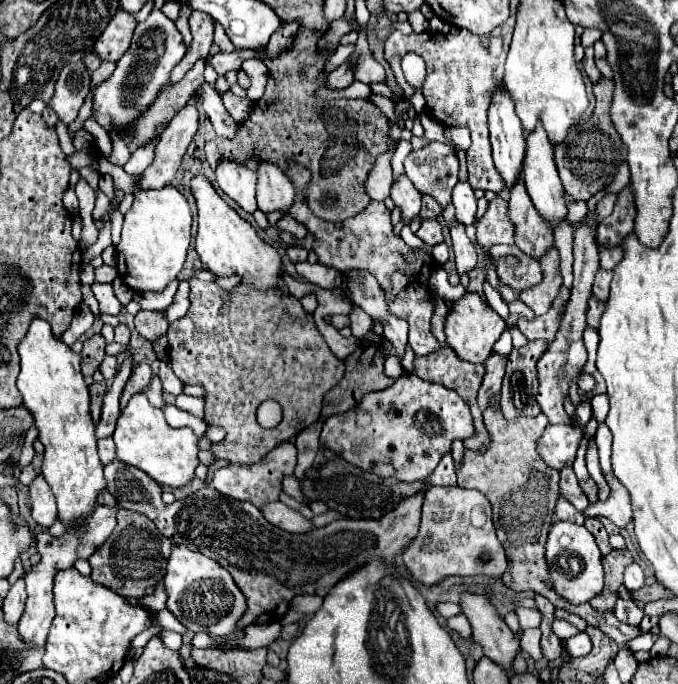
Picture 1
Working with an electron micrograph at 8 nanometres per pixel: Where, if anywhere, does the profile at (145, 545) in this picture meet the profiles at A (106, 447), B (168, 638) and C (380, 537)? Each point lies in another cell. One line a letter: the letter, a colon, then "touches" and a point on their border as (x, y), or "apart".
A: apart
B: apart
C: touches (150, 520)

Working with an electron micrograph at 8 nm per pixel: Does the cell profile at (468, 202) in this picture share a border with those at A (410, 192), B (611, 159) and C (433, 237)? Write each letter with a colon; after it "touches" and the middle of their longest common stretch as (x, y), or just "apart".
A: apart
B: apart
C: apart

